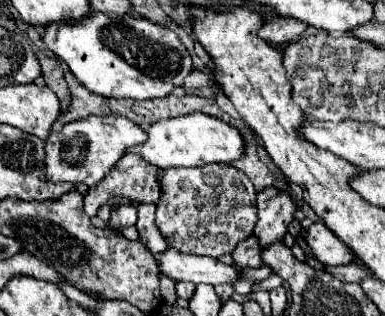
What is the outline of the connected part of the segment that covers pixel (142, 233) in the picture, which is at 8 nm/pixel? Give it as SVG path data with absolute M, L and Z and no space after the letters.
M141 204L141 206L137 206L137 210L139 210L139 218L137 218L135 228L139 232L139 238L143 240L143 244L153 254L163 252L167 248L167 242L155 224L155 206L153 204Z

